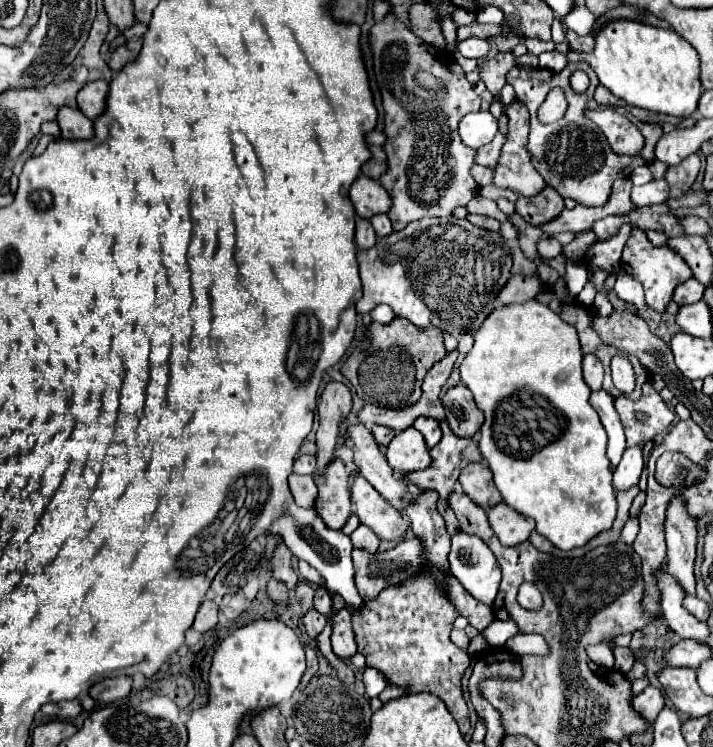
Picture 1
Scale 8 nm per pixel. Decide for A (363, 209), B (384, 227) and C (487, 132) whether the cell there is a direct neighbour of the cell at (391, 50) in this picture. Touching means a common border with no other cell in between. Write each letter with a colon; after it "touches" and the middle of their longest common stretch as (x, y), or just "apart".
A: touches (387, 194)
B: touches (390, 221)
C: touches (458, 133)

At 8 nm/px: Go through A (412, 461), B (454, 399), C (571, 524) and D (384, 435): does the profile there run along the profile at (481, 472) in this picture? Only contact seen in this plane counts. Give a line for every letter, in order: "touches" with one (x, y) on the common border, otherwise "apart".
A: apart
B: apart
C: touches (493, 479)
D: apart

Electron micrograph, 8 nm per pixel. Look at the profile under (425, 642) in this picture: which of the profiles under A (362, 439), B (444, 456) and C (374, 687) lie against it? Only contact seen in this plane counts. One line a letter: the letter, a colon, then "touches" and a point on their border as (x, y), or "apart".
A: touches (406, 503)
B: touches (432, 488)
C: touches (380, 672)

